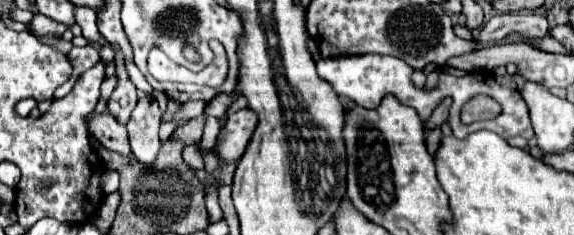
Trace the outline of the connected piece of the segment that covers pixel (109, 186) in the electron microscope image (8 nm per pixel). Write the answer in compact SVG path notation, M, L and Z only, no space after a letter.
M105 170L101 177L101 193L108 196L119 188L120 175L114 170Z

